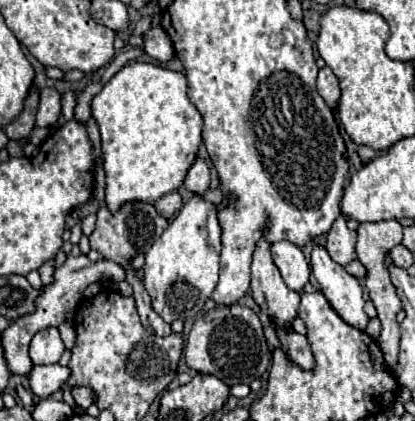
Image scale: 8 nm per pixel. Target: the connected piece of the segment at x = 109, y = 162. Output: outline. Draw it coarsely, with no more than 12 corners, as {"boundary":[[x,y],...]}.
{"boundary":[[126,64],[92,100],[106,208],[182,186],[186,76]]}

